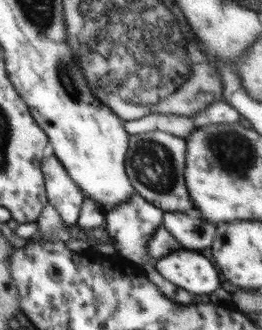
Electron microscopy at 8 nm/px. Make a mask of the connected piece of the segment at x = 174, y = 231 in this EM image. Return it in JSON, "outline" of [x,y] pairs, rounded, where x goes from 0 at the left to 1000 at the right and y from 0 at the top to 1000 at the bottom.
{"outline":[[[626,642],[618,685],[714,755],[782,755],[813,736],[824,682],[714,645]]]}

